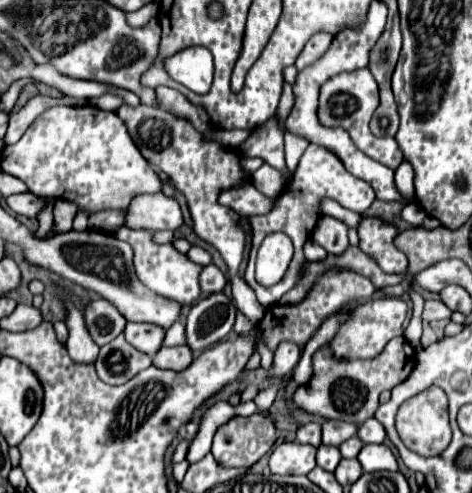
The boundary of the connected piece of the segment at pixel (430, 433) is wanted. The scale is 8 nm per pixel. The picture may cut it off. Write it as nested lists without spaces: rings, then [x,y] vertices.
[[[429,389],[428,393],[421,391],[419,395],[407,399],[395,417],[395,427],[401,441],[415,453],[423,457],[431,457],[443,453],[451,441],[451,427],[449,427],[448,399],[442,389]]]

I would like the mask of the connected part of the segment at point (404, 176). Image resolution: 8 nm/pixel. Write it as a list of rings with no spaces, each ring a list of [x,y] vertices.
[[[401,163],[397,167],[395,181],[405,197],[413,197],[413,167],[409,167],[409,163]]]

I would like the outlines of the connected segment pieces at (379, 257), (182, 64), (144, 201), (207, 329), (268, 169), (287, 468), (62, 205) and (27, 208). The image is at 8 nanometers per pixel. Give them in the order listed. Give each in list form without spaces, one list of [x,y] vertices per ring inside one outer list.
[[[361,219],[361,227],[359,227],[359,247],[365,255],[369,255],[371,259],[377,261],[377,265],[385,271],[385,273],[403,273],[407,275],[407,257],[405,253],[401,253],[395,245],[393,245],[393,239],[397,235],[397,229],[395,227],[387,227],[383,225],[379,219]]]
[[[205,47],[183,49],[165,61],[165,69],[175,81],[197,93],[207,93],[213,81],[213,57]]]
[[[163,193],[155,195],[137,195],[127,211],[127,225],[131,229],[147,231],[177,231],[183,225],[181,207],[175,199],[165,197]]]
[[[213,293],[197,301],[185,321],[185,337],[191,351],[203,351],[223,341],[235,323],[235,305],[225,293]]]
[[[263,163],[255,173],[253,173],[253,185],[265,195],[265,197],[277,197],[283,189],[283,173],[267,163]]]
[[[297,441],[281,443],[269,457],[269,469],[275,475],[307,475],[315,467],[317,449]]]
[[[59,199],[55,203],[55,225],[53,225],[53,233],[65,233],[65,231],[71,231],[73,227],[73,219],[75,219],[75,213],[77,213],[77,205],[69,203],[69,201],[63,201]]]
[[[19,193],[19,195],[9,195],[7,205],[13,213],[25,215],[25,217],[35,217],[45,207],[45,199],[33,195],[33,193]]]

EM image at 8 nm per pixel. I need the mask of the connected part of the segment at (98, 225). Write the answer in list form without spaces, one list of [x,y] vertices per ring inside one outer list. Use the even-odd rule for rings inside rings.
[[[105,209],[95,213],[89,221],[91,231],[103,231],[103,233],[113,233],[115,229],[121,229],[125,225],[125,209],[115,211],[115,209]]]

